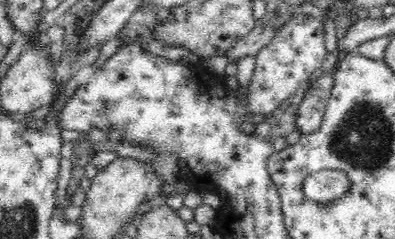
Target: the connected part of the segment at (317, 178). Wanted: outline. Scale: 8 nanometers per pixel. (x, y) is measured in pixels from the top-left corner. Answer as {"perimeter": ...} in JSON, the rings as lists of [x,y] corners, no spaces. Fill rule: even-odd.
{"perimeter":[[[320,171],[311,174],[303,184],[303,192],[316,203],[337,202],[352,189],[352,181],[344,171]]]}

